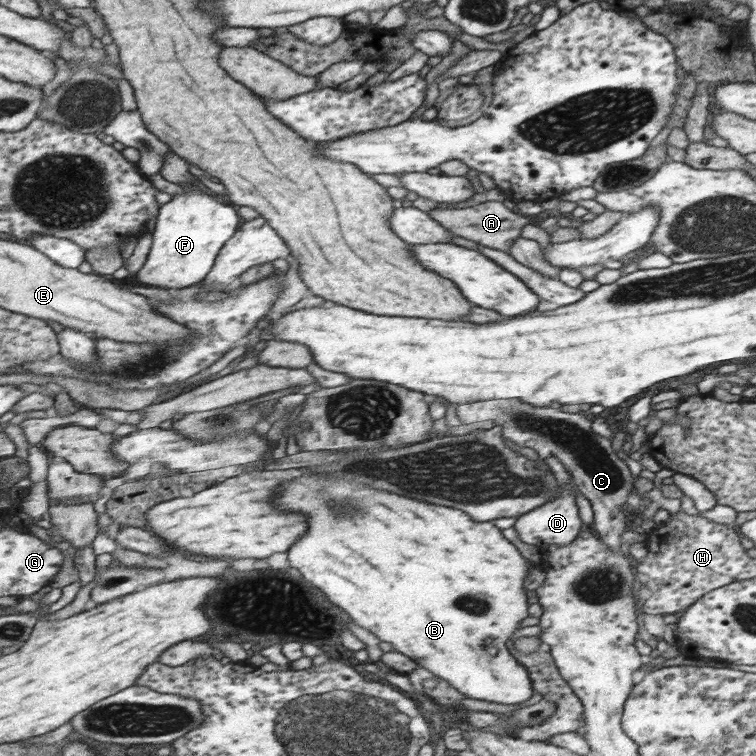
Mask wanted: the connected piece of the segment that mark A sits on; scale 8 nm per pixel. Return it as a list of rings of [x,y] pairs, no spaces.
[[[487,201],[467,208],[447,208],[445,206],[444,210],[440,210],[436,207],[434,210],[430,210],[429,214],[433,216],[434,220],[442,224],[442,227],[448,229],[451,234],[507,253],[509,253],[508,249],[511,242],[520,236],[524,226],[530,224],[528,216],[514,214],[500,201]]]

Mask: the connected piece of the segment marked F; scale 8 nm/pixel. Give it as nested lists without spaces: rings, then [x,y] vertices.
[[[183,185],[185,192],[162,206],[157,219],[152,249],[144,267],[137,273],[144,286],[184,289],[206,281],[225,246],[244,224],[233,203],[204,186]]]

